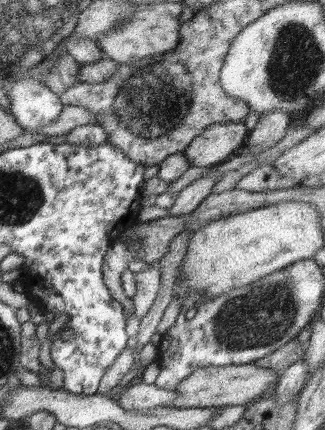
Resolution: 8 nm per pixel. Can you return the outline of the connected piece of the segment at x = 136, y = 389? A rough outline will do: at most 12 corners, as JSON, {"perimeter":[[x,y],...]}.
{"perimeter":[[137,378],[118,403],[130,411],[171,407],[177,395]]}

